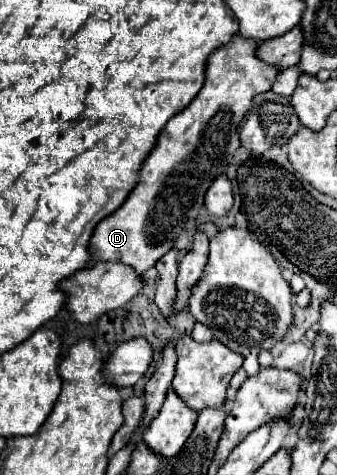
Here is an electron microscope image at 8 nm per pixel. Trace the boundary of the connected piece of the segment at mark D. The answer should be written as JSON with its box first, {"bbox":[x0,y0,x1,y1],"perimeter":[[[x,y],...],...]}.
{"bbox":[90,35,280,275],"perimeter":[[[234,35],[230,45],[210,55],[204,87],[184,111],[168,121],[152,155],[144,161],[140,183],[132,195],[94,229],[90,239],[94,261],[120,261],[144,275],[174,247],[184,227],[196,219],[204,205],[204,193],[226,171],[240,147],[236,129],[248,113],[254,95],[268,91],[280,73],[256,59],[256,47],[258,43]]]}

